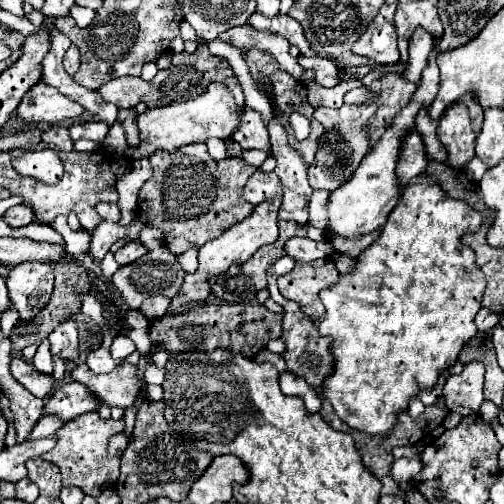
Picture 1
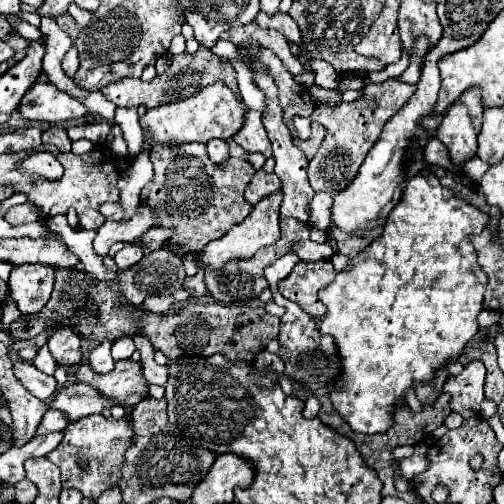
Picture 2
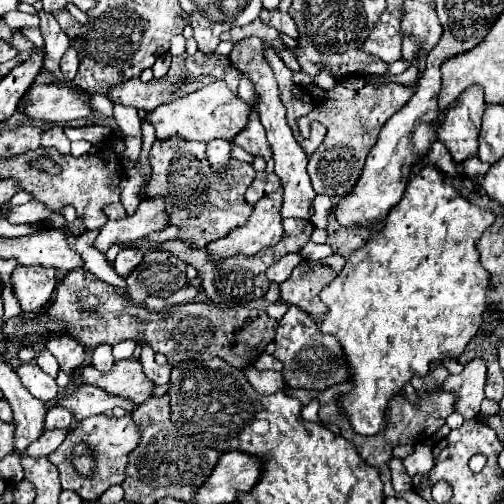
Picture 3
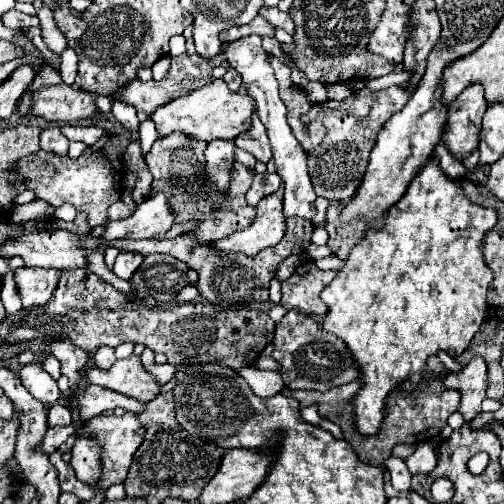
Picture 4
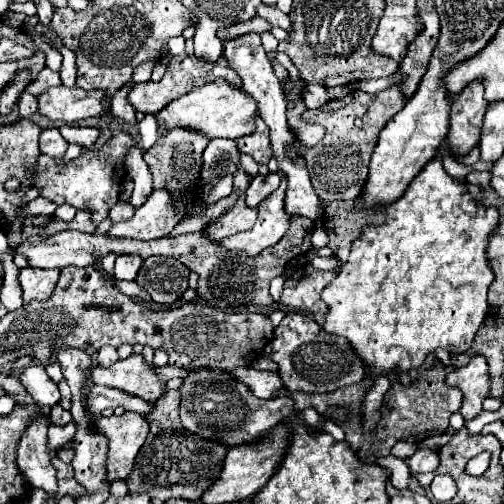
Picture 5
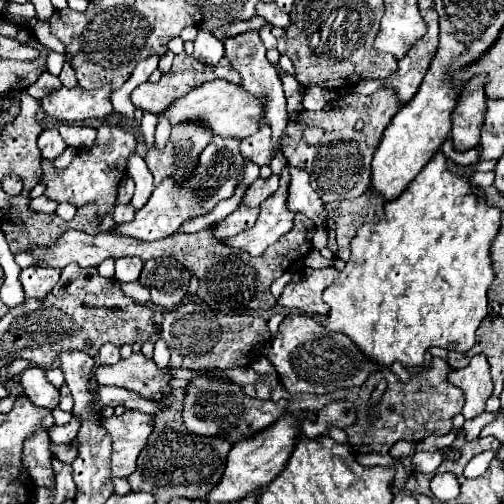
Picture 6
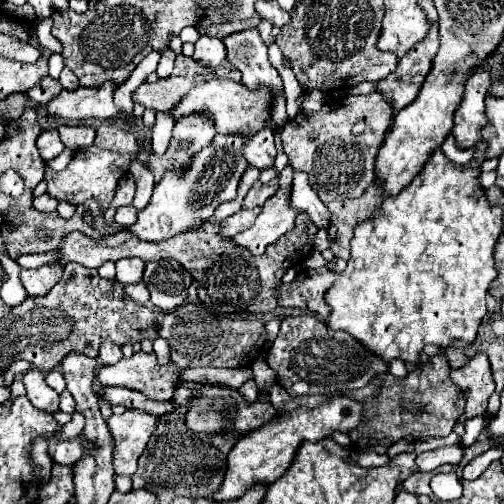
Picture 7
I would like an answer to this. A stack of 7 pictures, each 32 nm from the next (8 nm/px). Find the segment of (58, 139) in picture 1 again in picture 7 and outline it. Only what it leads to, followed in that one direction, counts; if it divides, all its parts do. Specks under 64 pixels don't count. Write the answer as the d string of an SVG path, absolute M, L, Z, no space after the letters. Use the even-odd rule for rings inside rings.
M54 128L52 130L42 130L38 140L36 140L36 146L38 146L40 158L44 162L56 158L64 150L64 144L62 144L62 140L58 136L58 130L54 130Z

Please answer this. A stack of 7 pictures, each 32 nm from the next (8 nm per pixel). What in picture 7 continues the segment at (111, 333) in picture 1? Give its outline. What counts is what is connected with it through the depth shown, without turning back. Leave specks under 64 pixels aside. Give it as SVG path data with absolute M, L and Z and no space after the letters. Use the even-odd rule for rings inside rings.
M112 342L100 344L100 354L98 354L100 364L104 364L104 366L116 364L120 358L122 358L122 350L120 350L118 344L112 344Z

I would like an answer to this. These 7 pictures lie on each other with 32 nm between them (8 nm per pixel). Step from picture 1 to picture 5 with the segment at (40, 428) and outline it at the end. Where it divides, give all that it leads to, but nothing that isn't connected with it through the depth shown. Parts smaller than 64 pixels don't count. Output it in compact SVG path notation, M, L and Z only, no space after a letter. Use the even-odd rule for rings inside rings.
M58 404L52 408L50 416L52 416L52 424L58 424L58 426L66 426L68 422L72 422L72 414L68 410L62 410Z

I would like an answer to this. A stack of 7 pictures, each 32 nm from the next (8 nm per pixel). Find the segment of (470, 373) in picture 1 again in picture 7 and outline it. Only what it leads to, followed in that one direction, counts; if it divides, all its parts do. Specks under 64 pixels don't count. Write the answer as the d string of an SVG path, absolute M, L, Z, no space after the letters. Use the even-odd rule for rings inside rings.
M478 352L466 366L452 370L450 378L462 392L468 394L464 416L466 418L482 416L488 408L488 398L496 388L492 380L488 356L484 352Z

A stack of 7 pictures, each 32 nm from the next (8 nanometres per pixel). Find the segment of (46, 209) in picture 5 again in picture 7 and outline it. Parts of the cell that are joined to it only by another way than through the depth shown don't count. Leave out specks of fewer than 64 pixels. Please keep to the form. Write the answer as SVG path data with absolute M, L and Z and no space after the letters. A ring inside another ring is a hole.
M48 194L34 198L34 208L40 210L40 212L52 212L52 210L56 210L56 206L58 206L58 200L48 196Z

